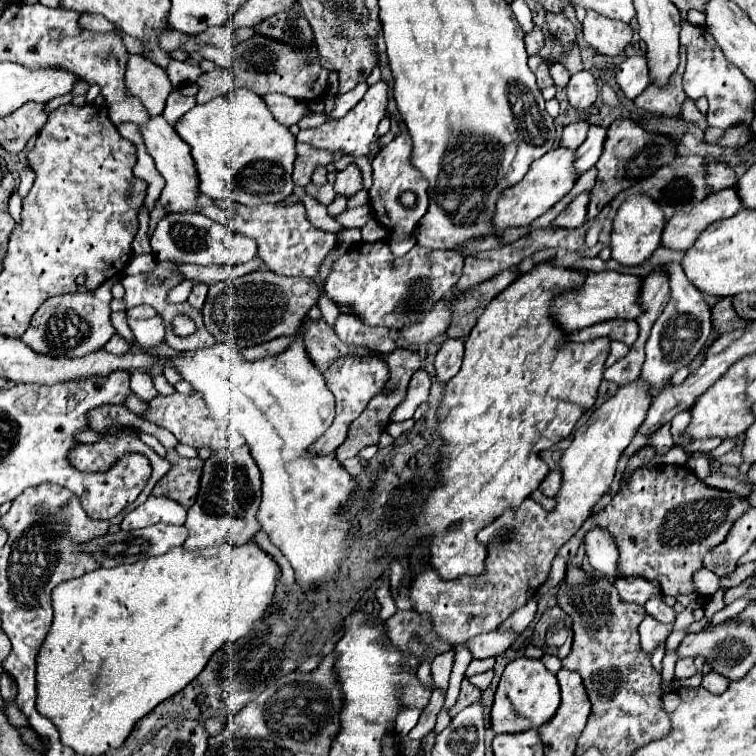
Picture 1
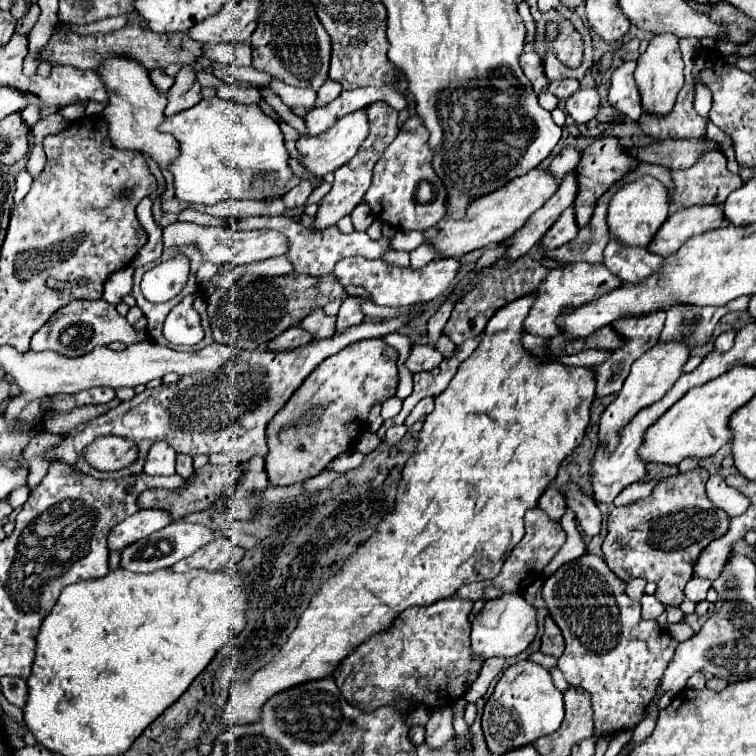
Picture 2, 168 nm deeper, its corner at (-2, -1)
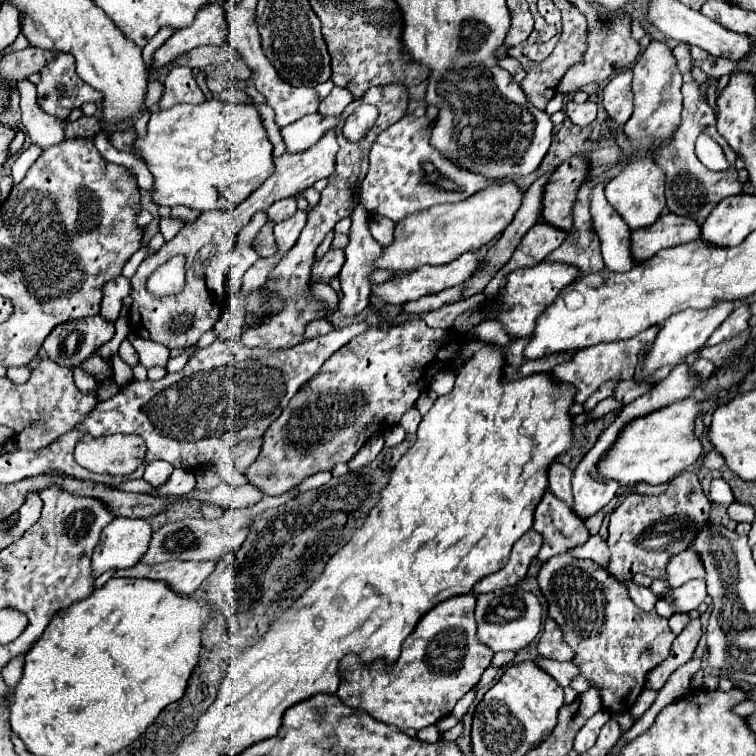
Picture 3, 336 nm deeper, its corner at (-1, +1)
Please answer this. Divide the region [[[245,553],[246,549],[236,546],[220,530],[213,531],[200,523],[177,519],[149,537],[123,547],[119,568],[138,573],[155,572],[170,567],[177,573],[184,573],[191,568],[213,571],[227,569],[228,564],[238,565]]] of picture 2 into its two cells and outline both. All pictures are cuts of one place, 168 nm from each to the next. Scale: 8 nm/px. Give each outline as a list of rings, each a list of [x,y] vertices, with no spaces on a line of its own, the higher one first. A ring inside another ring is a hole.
[[[177,519],[165,528],[153,532],[149,537],[141,538],[141,540],[123,547],[119,568],[138,573],[170,568],[176,562],[196,553],[201,546],[211,542],[214,536],[214,531],[211,528],[200,523],[190,523],[184,519]]]
[[[220,530],[214,531],[214,539],[201,546],[196,553],[184,558],[171,567],[177,573],[184,573],[191,568],[206,570],[227,569],[228,564],[238,565],[245,556],[246,549],[236,546],[230,538],[226,538]]]

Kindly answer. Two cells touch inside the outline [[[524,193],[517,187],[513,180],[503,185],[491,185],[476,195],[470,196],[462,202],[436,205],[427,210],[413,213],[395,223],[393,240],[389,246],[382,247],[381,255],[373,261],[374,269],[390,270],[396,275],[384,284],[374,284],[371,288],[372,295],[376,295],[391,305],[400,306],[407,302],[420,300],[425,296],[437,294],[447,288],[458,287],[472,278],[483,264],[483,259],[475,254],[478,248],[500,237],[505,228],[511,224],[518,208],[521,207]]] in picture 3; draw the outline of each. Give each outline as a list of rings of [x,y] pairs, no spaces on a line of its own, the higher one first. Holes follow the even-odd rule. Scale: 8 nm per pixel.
[[[513,180],[503,185],[491,185],[476,195],[470,196],[468,200],[462,202],[436,205],[427,210],[413,213],[410,216],[395,223],[393,240],[389,246],[382,247],[381,255],[373,261],[374,269],[390,270],[396,274],[412,272],[424,266],[439,266],[449,264],[449,262],[464,254],[464,252],[476,251],[481,246],[493,241],[493,238],[500,237],[505,228],[511,224],[518,208],[521,207],[524,193],[517,187]]]
[[[475,251],[464,252],[464,254],[449,262],[449,264],[424,266],[412,272],[396,274],[384,284],[372,285],[371,293],[380,297],[386,303],[390,303],[391,305],[399,304],[401,306],[407,302],[420,300],[420,298],[424,298],[425,296],[445,291],[447,288],[458,287],[459,284],[464,284],[468,279],[472,278],[474,273],[482,266],[483,259],[478,258],[475,253]]]

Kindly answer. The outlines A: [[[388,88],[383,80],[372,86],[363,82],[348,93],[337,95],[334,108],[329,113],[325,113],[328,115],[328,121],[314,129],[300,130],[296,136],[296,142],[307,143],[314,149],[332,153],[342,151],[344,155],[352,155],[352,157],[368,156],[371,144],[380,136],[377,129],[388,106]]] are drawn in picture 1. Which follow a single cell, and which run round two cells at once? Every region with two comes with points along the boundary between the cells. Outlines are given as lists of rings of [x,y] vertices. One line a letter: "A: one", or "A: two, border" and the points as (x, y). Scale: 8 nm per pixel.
A: two, border (369, 85), (355, 105), (339, 118), (328, 120)

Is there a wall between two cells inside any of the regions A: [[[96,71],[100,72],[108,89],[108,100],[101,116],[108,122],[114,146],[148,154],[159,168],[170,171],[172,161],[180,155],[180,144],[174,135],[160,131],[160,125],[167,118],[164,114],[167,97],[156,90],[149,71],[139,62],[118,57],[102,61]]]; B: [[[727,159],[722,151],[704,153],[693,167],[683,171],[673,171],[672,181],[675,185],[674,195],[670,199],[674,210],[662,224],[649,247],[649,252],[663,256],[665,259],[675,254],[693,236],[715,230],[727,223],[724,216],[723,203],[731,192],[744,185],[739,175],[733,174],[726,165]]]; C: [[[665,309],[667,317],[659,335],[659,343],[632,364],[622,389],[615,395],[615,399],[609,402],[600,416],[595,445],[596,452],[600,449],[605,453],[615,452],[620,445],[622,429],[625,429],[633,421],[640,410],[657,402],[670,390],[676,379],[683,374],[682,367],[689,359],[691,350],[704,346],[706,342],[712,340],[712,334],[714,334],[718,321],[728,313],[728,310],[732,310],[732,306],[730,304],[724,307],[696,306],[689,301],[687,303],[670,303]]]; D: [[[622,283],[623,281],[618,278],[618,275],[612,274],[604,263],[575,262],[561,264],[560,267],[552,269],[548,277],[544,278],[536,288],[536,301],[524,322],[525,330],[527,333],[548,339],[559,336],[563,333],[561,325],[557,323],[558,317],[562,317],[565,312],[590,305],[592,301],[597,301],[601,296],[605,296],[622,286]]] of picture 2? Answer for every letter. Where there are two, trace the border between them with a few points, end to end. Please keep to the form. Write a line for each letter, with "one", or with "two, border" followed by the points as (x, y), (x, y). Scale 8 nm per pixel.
A: one
B: two, border (722, 205), (710, 203), (676, 208)
C: two, border (659, 343), (678, 342), (690, 351)
D: one

